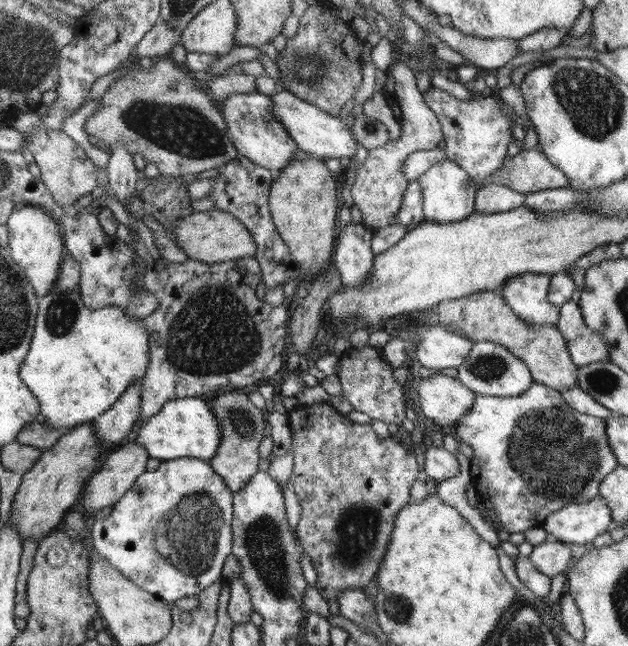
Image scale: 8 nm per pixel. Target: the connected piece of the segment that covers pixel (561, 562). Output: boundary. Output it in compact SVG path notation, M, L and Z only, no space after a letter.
M548 539L536 546L529 555L532 564L546 576L556 576L572 564L570 545L562 541Z

